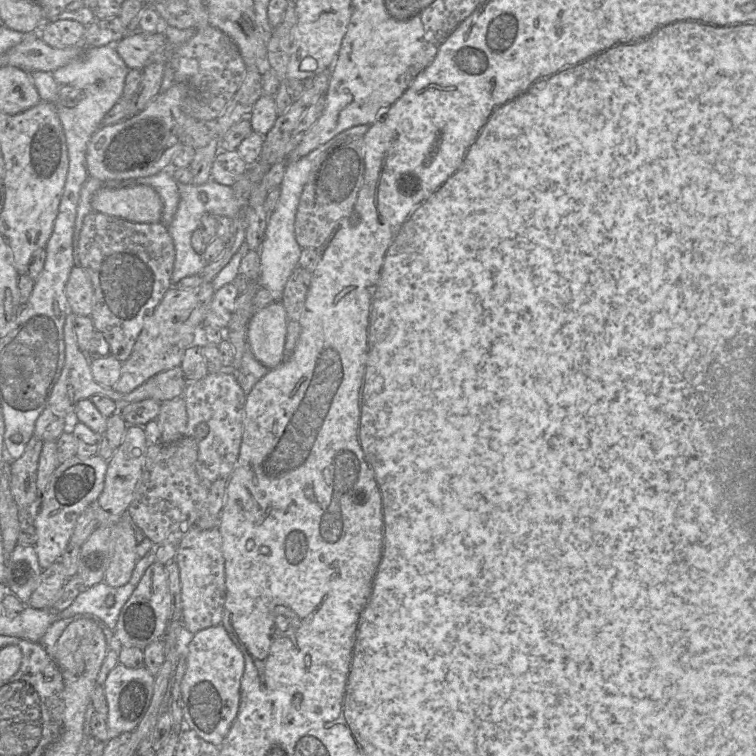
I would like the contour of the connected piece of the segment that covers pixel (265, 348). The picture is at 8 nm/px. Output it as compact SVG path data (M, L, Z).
M281 301L254 313L247 327L247 346L257 361L268 369L284 360L286 314Z

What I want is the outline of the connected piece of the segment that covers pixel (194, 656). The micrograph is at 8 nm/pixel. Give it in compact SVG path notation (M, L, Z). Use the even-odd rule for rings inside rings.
M222 624L193 634L181 684L185 727L195 731L204 742L220 747L239 712L243 675L244 656Z

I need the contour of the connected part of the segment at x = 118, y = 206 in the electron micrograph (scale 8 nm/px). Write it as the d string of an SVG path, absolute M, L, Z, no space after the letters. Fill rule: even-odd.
M131 184L124 188L100 188L91 200L92 211L133 223L159 223L163 204L148 185Z

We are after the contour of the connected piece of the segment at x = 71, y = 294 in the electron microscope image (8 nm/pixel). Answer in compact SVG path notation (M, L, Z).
M80 265L73 266L65 286L70 312L77 316L90 316L93 307L93 286Z

